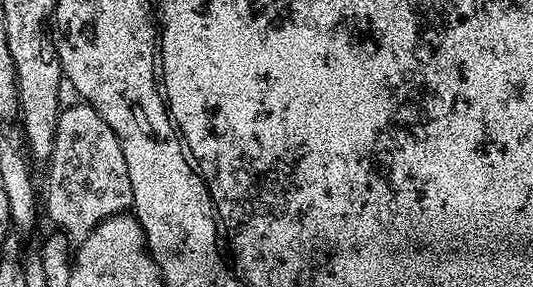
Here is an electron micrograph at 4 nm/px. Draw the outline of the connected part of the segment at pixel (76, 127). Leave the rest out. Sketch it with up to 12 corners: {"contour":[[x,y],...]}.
{"contour":[[57,116],[43,211],[70,244],[133,206],[121,138]]}

